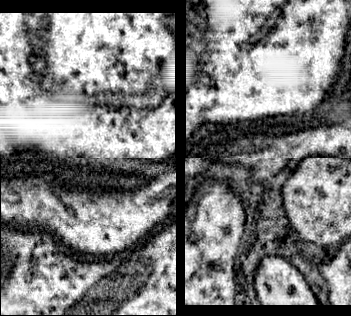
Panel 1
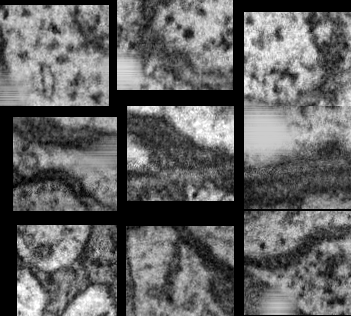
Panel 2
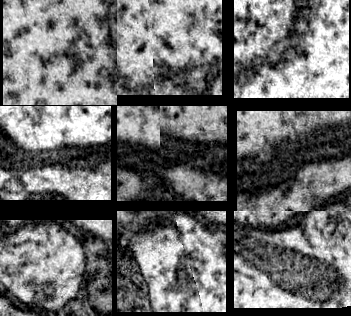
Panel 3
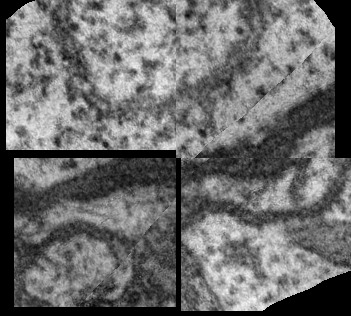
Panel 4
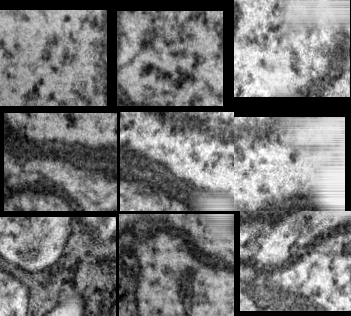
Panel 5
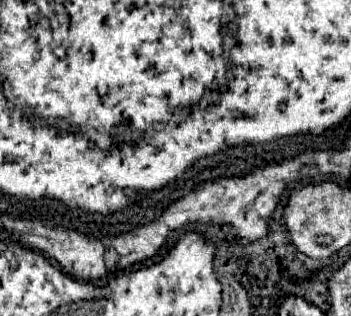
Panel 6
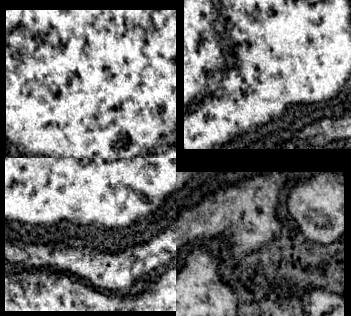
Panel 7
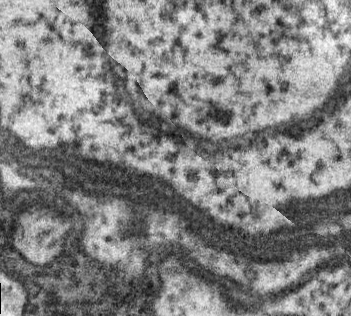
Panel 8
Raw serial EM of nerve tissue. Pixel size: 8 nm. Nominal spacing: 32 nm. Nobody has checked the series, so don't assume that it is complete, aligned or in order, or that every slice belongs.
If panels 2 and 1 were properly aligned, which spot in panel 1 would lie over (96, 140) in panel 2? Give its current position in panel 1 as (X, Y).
(276, 128)

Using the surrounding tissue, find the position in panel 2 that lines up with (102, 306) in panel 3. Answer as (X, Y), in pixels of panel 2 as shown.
(94, 280)

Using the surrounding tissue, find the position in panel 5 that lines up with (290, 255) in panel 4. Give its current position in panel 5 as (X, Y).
(221, 303)

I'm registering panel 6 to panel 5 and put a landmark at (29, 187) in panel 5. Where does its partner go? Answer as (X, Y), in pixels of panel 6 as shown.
(326, 173)

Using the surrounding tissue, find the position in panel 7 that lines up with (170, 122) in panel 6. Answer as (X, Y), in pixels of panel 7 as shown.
(169, 132)

